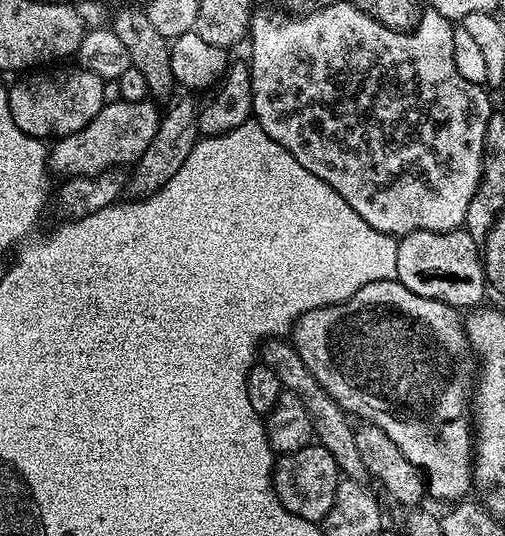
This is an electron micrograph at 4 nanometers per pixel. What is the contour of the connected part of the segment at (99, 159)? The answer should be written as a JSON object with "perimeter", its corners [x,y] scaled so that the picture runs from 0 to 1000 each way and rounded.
{"perimeter":[[[230,185],[206,192],[204,201],[160,243],[135,254],[115,256],[97,276],[97,313],[119,321],[125,332],[158,328],[190,328],[214,317],[236,317],[253,306],[265,308],[289,274],[303,265],[303,250],[311,250],[319,222],[317,203],[307,203],[297,185],[279,190],[255,190]]]}

